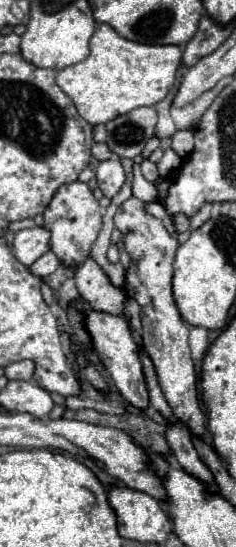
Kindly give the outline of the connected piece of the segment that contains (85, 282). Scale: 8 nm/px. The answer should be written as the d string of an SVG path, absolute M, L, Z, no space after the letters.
M87 258L77 274L75 274L79 294L89 302L89 306L97 312L107 312L113 316L123 314L125 294L121 288L115 288L103 268L93 260Z

